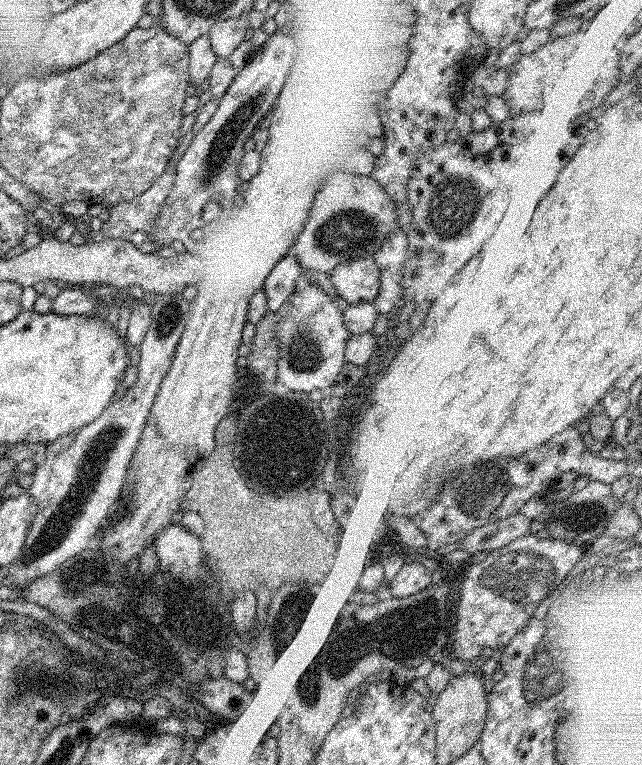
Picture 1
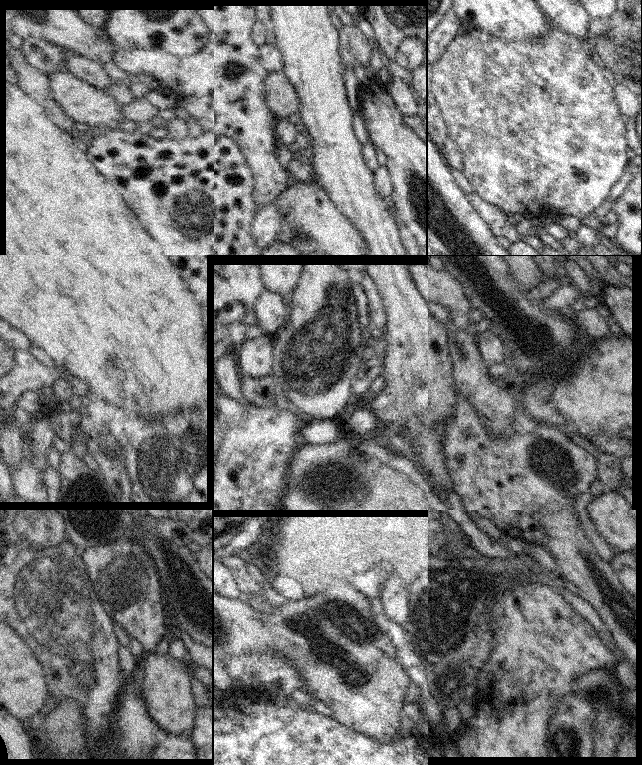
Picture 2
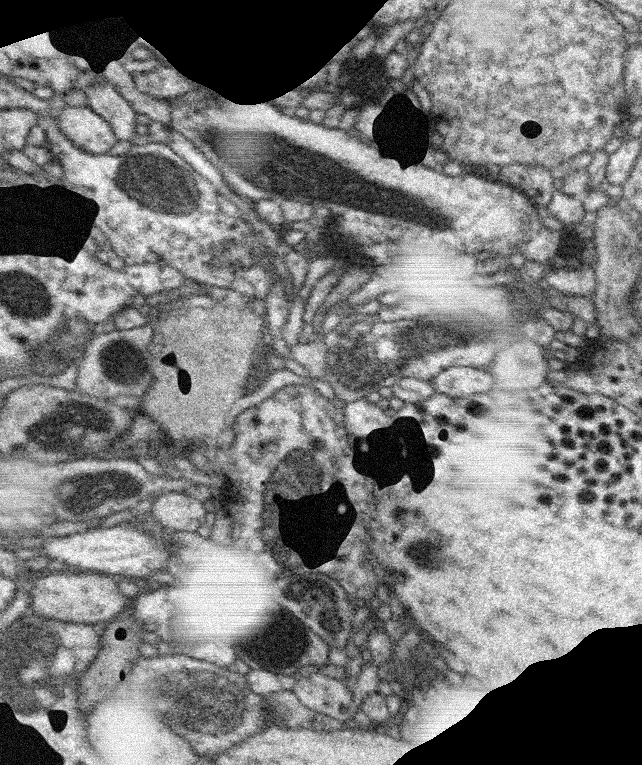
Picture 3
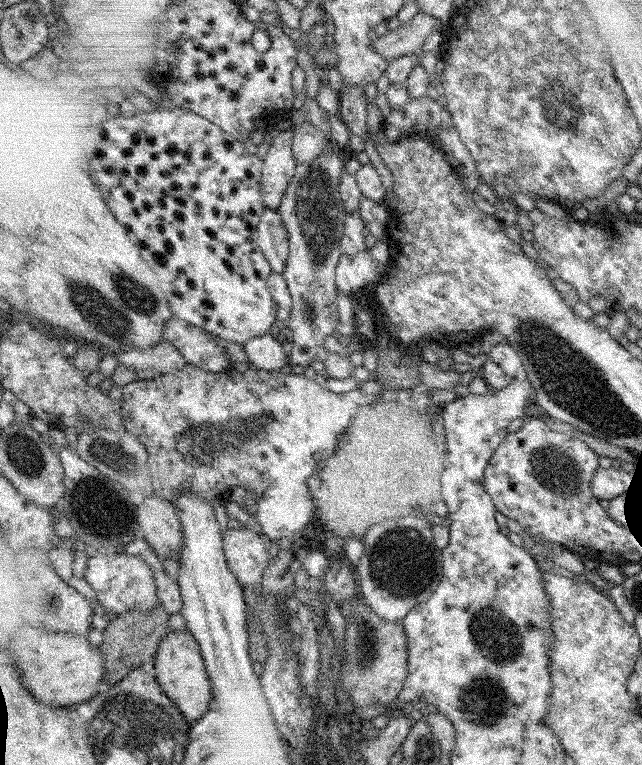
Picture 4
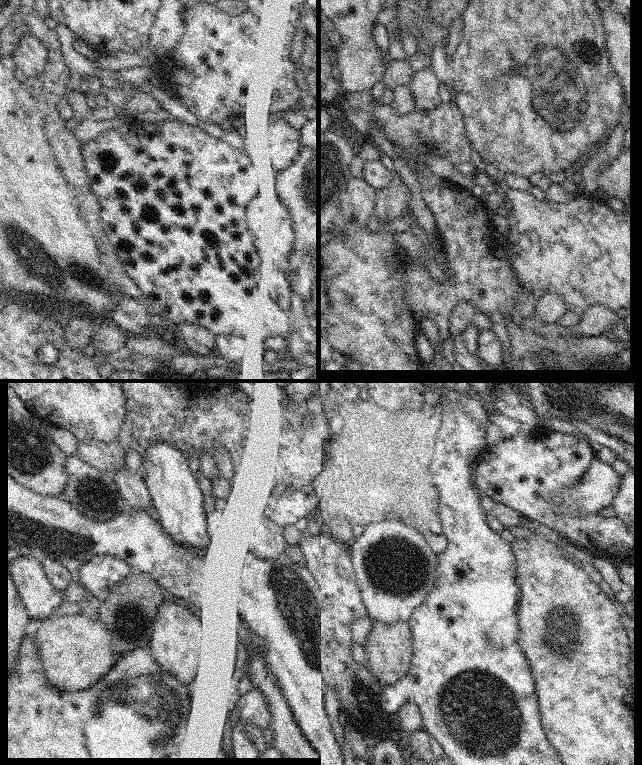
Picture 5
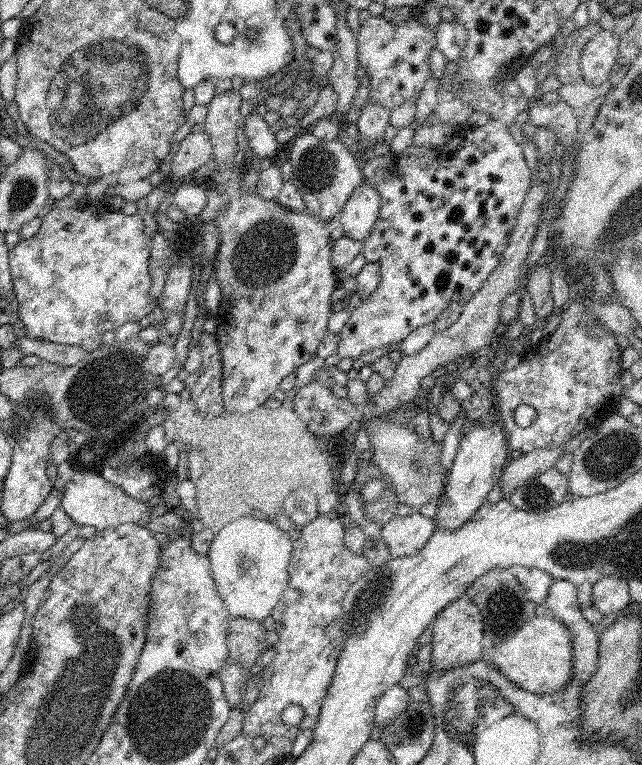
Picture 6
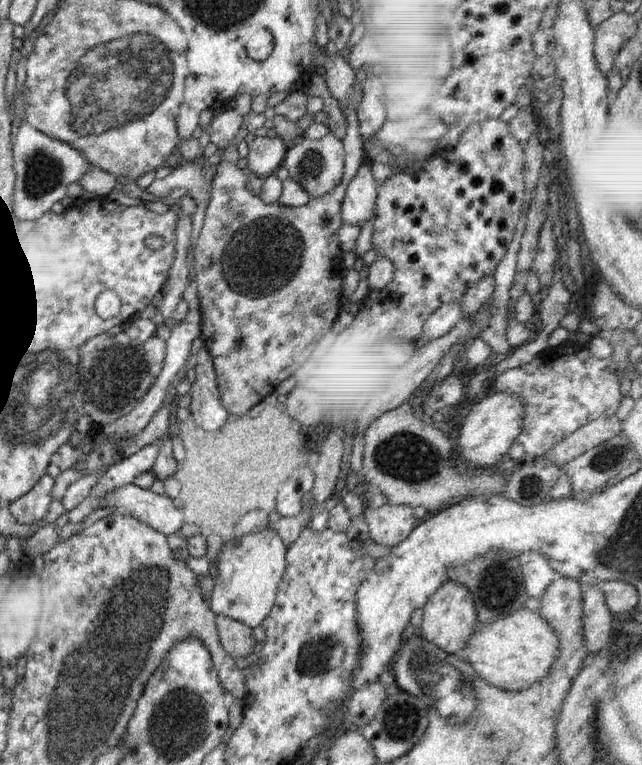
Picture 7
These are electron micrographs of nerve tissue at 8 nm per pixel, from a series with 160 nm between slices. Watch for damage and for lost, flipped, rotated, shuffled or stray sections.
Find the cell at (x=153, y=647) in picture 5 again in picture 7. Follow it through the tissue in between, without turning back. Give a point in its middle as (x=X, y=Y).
(x=450, y=617)

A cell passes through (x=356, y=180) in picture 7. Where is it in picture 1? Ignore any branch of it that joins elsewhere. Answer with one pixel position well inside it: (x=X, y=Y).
(x=357, y=283)

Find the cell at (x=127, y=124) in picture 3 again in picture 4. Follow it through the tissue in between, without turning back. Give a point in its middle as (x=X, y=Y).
(x=606, y=483)

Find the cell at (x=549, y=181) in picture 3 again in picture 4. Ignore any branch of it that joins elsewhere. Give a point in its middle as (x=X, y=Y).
(x=426, y=118)

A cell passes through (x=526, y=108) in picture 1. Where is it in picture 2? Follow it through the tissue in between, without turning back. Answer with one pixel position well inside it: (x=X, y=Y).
(x=84, y=104)

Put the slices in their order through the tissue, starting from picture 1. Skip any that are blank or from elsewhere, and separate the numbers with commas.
1, 2, 3, 4, 5, 6, 7

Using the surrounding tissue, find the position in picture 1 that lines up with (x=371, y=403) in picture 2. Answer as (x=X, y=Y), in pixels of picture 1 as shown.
(x=252, y=374)

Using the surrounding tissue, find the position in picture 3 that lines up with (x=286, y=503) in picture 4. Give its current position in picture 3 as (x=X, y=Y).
(x=217, y=460)

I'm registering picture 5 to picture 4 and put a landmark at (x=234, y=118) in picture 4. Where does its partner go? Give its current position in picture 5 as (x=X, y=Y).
(x=213, y=112)

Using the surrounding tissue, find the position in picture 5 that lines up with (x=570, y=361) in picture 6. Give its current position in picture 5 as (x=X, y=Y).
(x=53, y=356)

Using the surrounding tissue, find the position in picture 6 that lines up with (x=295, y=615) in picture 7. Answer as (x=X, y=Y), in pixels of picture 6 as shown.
(x=301, y=611)

